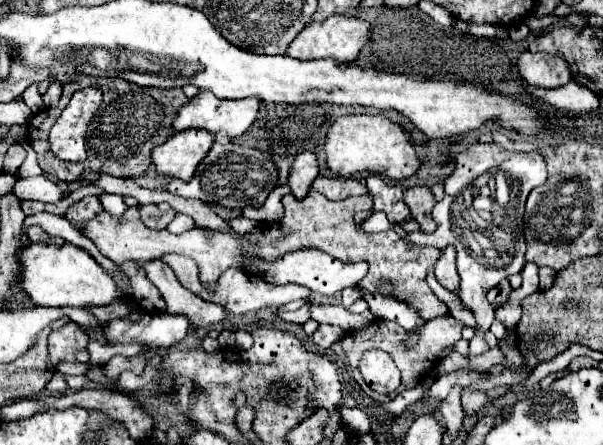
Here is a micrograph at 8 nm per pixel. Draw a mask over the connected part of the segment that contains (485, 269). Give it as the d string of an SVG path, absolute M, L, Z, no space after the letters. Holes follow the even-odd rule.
M472 144L466 152L458 154L456 158L456 170L454 174L444 182L444 200L440 200L434 206L432 218L436 220L436 230L432 234L424 232L408 232L406 238L412 244L420 246L434 246L434 242L448 242L458 252L458 274L460 274L460 290L458 296L464 302L464 306L474 314L476 318L476 334L470 340L470 354L482 354L488 350L486 344L486 332L490 330L490 324L494 320L494 308L486 300L486 292L492 290L496 284L500 284L510 274L518 274L526 260L526 240L522 232L522 216L524 216L524 204L532 188L546 182L546 168L544 160L538 152L532 154L512 154L498 144ZM506 172L506 182L510 186L508 204L504 206L504 214L496 214L494 224L482 224L480 222L480 208L476 208L476 200L480 196L482 184L488 186L488 182L494 180L494 174Z

